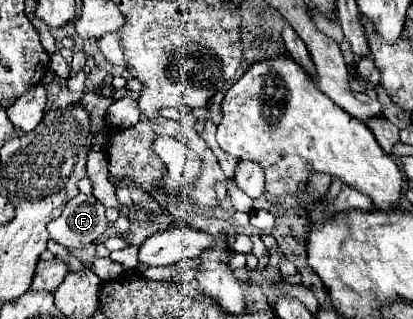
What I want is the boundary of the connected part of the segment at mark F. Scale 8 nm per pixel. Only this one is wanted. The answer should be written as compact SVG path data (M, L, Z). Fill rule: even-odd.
M77 194L67 202L63 214L47 224L51 240L65 248L83 248L95 242L107 228L105 206L95 198Z

